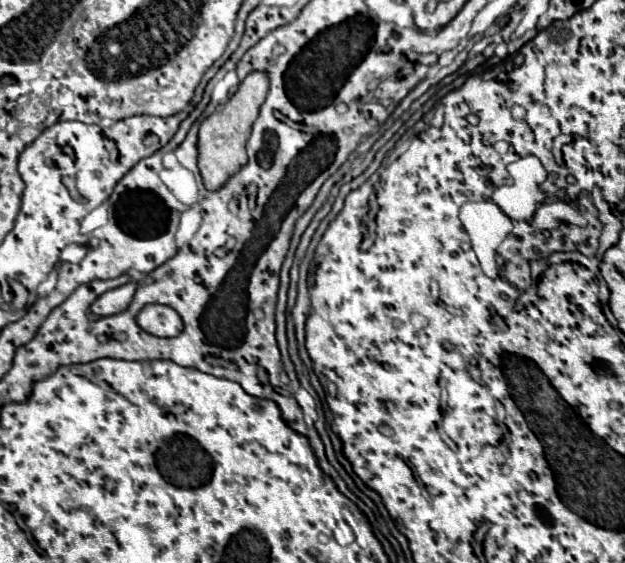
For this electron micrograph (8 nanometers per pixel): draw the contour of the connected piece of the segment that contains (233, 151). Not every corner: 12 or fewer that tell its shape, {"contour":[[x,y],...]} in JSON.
{"contour":[[251,72],[201,122],[197,166],[207,190],[247,162],[245,142],[269,90]]}

